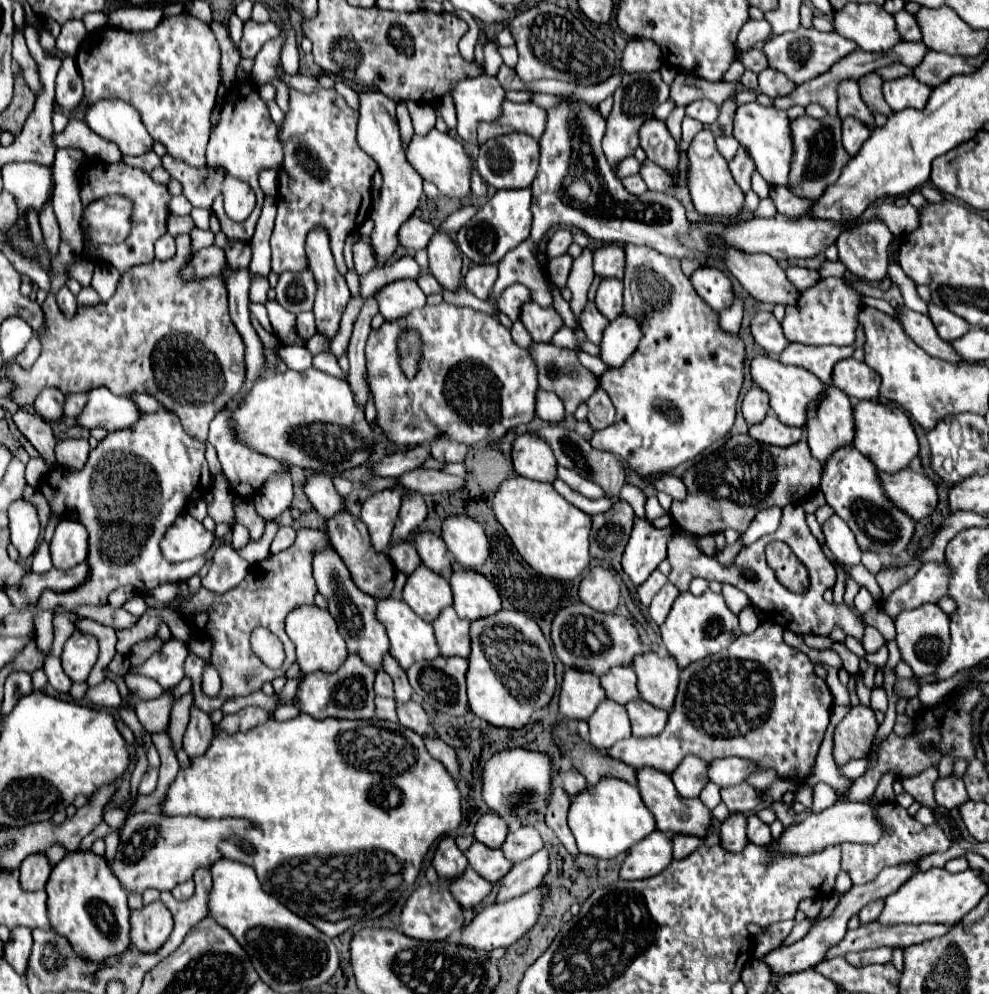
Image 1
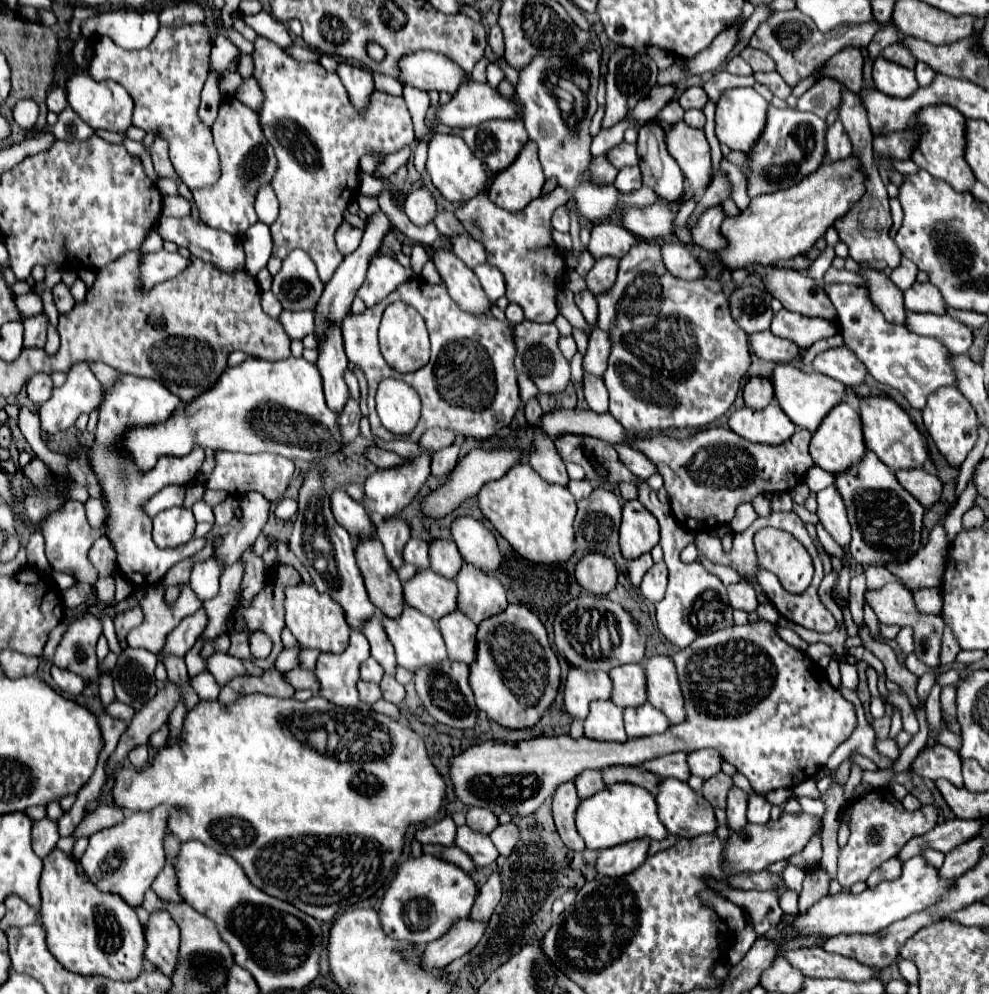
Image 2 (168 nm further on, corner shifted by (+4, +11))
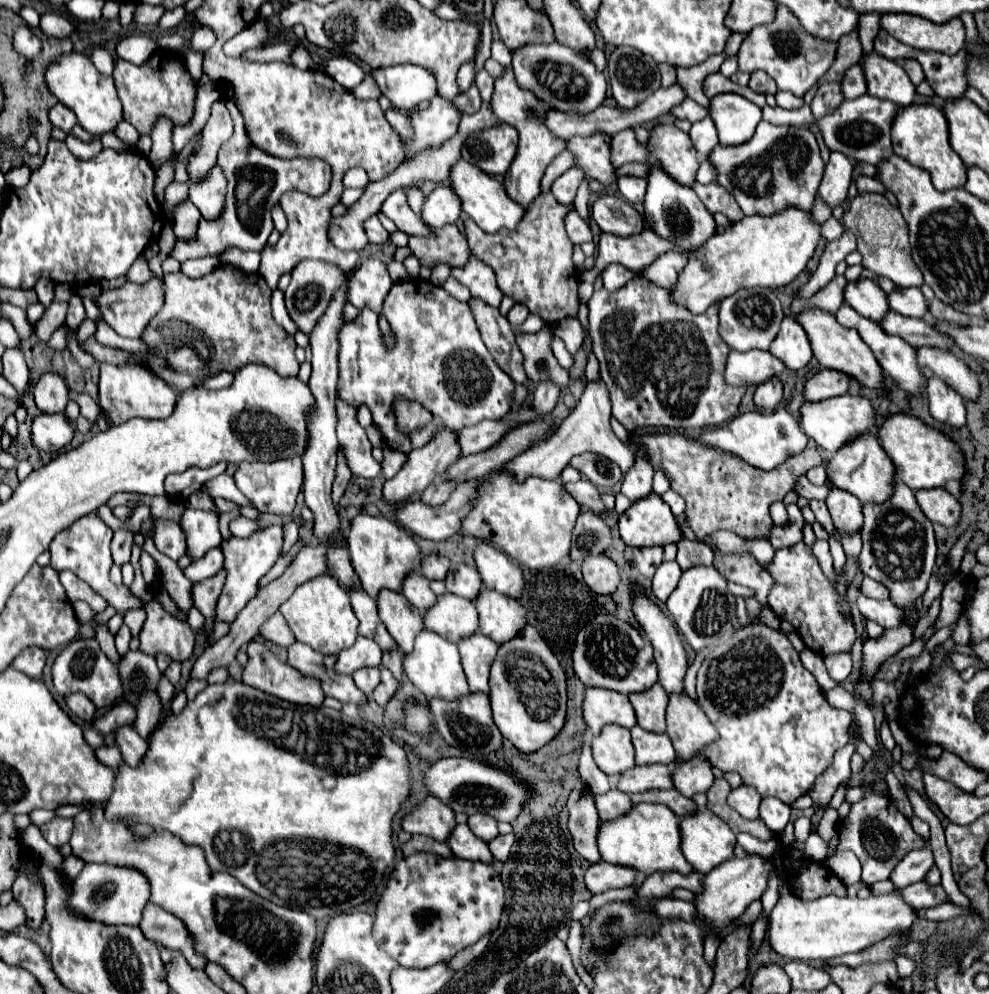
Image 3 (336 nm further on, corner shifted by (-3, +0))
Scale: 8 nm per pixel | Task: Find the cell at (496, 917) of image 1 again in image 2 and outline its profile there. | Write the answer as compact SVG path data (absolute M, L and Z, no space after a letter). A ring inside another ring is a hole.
M472 919L458 921L442 939L432 941L420 955L422 969L444 969L454 959L466 955L484 935L486 923L474 923Z

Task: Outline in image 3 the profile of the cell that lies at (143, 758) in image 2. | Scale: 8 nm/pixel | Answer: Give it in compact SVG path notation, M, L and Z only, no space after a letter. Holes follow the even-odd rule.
M121 726L117 728L117 746L121 748L123 760L129 766L139 766L143 756L147 754L147 740L143 740L131 726Z

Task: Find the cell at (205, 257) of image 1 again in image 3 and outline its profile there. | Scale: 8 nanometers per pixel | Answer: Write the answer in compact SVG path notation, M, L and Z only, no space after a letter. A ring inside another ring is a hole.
M153 274L153 278L145 284L135 284L135 282L125 282L117 290L105 290L97 298L97 306L105 316L105 322L119 334L127 338L139 338L149 324L149 320L161 310L165 300L165 290L163 290L163 280Z

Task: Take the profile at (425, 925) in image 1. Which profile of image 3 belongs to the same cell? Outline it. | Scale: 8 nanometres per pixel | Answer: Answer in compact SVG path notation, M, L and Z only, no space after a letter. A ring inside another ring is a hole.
M413 854L397 862L377 902L375 940L403 968L427 968L441 960L451 960L461 948L495 930L503 908L505 892L493 866Z

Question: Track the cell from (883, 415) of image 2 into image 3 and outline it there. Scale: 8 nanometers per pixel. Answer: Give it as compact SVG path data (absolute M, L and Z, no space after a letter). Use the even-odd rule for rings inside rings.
M891 414L887 420L877 428L877 438L893 460L895 476L905 482L911 490L919 488L939 488L947 480L961 480L965 474L963 456L959 446L945 438L941 432L925 426L919 418L909 414Z

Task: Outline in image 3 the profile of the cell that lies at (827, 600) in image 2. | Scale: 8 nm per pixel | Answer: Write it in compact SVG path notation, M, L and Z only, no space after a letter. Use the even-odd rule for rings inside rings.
M813 499L809 501L809 506L813 511L813 513L815 514L816 520L823 525L823 527L827 530L829 534L834 535L837 540L841 541L841 535L837 531L835 531L825 501Z

